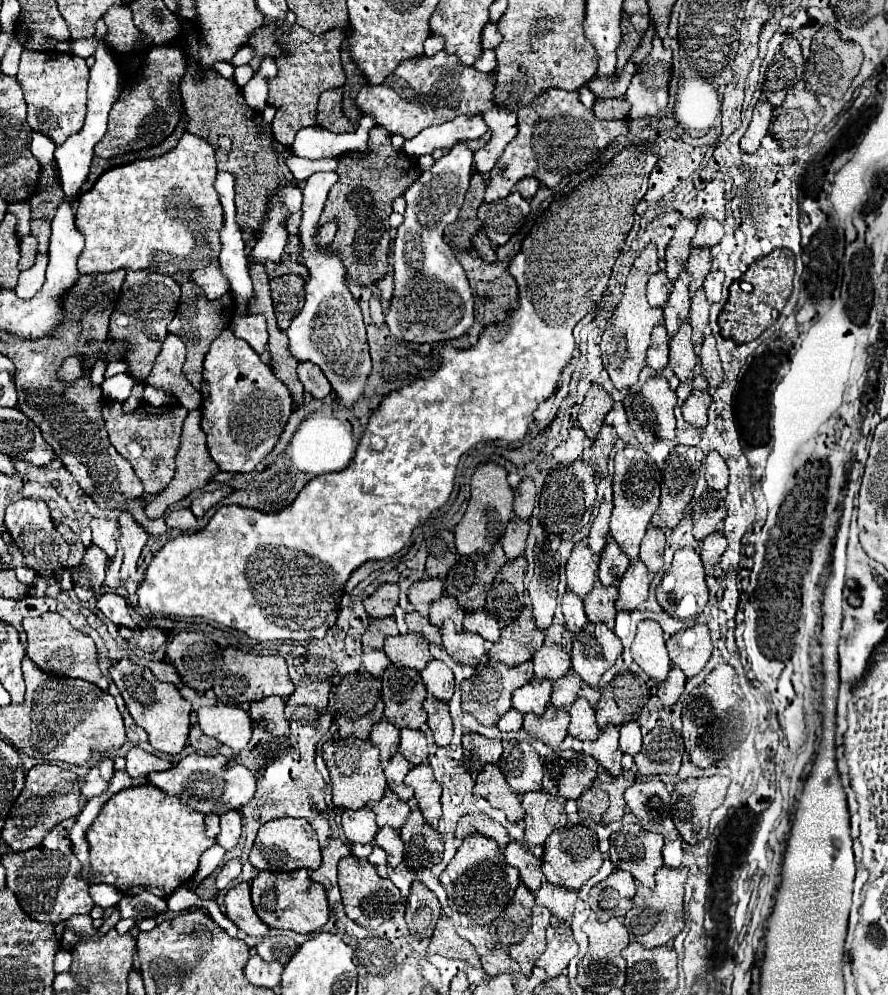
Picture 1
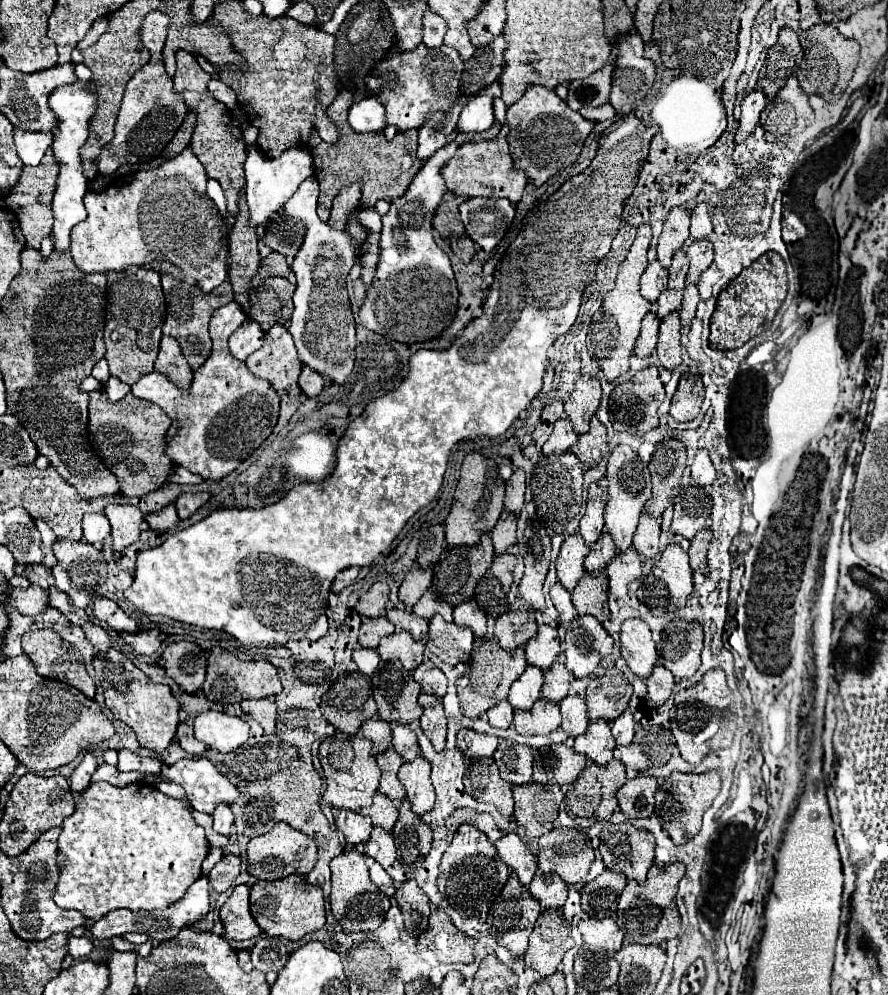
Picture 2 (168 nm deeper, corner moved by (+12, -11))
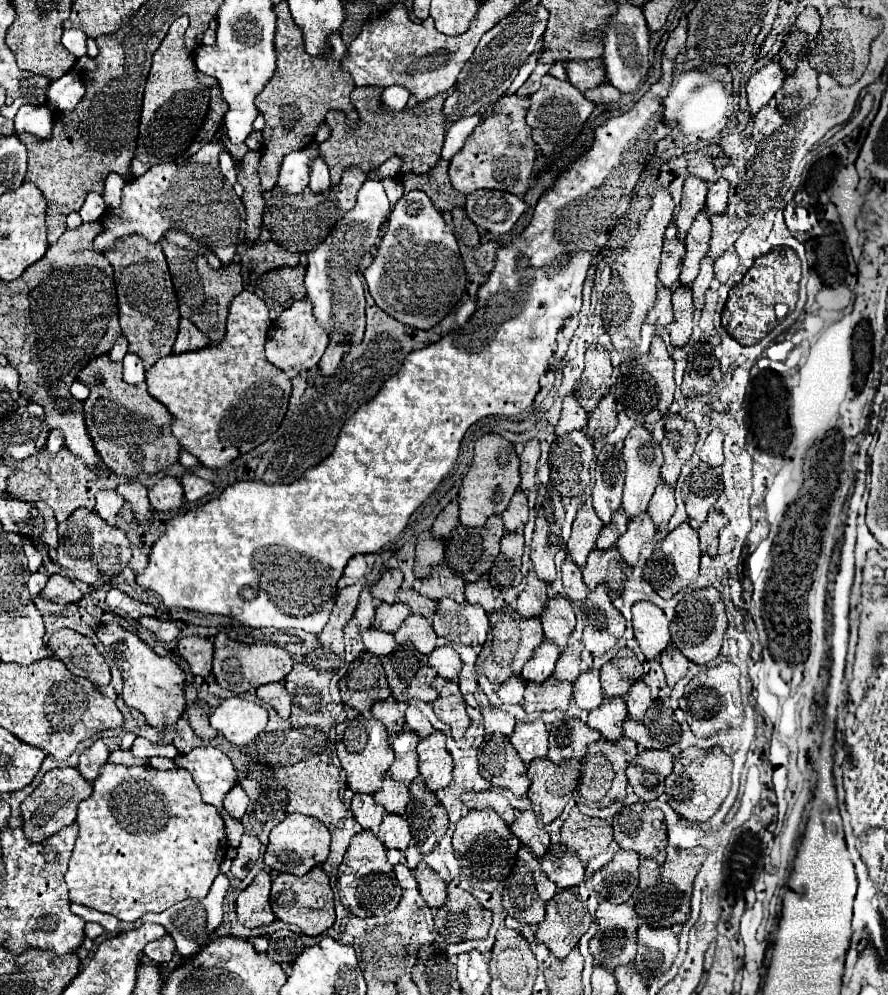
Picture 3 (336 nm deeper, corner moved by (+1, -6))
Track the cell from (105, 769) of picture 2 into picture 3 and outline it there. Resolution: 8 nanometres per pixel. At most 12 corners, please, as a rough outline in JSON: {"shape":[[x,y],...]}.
{"shape":[[114,750],[108,762],[122,766],[144,766],[148,760],[128,750]]}

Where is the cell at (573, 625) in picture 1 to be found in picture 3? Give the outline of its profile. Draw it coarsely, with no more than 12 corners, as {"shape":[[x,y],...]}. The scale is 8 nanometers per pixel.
{"shape":[[566,560],[562,584],[568,600],[584,600],[586,586],[580,568]]}

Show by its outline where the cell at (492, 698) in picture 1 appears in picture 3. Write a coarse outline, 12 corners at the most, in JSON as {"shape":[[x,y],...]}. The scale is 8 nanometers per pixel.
{"shape":[[488,614],[476,672],[500,686],[544,642],[540,620]]}

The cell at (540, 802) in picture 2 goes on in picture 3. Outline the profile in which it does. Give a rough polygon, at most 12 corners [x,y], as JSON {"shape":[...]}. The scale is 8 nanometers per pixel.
{"shape":[[580,762],[528,766],[528,800],[542,822],[560,818],[578,788]]}

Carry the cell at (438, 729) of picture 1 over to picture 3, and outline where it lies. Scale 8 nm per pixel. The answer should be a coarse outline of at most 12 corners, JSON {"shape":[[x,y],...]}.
{"shape":[[436,678],[434,714],[460,740],[470,724],[454,680]]}

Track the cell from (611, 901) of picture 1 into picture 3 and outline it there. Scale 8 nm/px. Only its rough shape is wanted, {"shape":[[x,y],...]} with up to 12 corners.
{"shape":[[620,850],[586,886],[612,904],[638,884],[638,854]]}

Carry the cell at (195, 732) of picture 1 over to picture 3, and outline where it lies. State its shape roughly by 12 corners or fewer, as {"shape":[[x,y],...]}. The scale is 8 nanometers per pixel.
{"shape":[[204,700],[186,706],[196,736],[216,738],[208,724],[210,706]]}

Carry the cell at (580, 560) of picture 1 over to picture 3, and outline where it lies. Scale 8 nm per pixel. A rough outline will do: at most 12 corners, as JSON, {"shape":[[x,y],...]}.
{"shape":[[582,506],[572,524],[568,556],[584,568],[604,524]]}

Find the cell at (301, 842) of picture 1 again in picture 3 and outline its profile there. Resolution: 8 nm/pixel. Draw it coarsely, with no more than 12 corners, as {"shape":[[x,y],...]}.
{"shape":[[290,814],[270,832],[264,864],[304,876],[324,864],[330,832]]}

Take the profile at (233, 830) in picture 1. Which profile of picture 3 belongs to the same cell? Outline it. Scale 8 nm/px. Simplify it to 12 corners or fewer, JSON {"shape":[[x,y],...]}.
{"shape":[[240,786],[224,798],[224,810],[240,820],[248,806],[248,796]]}

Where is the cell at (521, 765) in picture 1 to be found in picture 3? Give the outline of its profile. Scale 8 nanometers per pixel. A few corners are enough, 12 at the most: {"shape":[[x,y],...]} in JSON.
{"shape":[[542,720],[516,724],[510,736],[518,756],[530,764],[548,752]]}

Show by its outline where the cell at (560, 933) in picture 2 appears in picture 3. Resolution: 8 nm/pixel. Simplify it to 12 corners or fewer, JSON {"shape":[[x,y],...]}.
{"shape":[[550,900],[536,942],[566,960],[592,922],[588,906]]}

